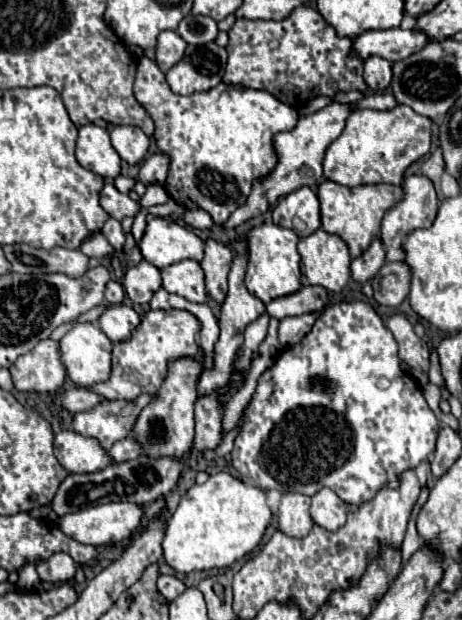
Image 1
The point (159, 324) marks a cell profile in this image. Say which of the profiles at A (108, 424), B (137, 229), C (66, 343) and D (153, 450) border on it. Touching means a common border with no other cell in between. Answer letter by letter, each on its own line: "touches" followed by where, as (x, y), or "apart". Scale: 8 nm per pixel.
A: touches (117, 398)
B: apart
C: touches (110, 369)
D: touches (168, 364)

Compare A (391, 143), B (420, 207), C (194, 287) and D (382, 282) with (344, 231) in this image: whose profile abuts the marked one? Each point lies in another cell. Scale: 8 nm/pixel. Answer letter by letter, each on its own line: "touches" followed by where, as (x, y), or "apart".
A: touches (360, 184)
B: touches (390, 208)
C: apart
D: apart

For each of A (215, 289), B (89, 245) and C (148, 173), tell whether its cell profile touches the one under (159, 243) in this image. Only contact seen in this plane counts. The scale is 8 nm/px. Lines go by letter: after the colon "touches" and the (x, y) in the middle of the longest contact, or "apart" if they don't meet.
A: touches (203, 251)
B: apart
C: apart

